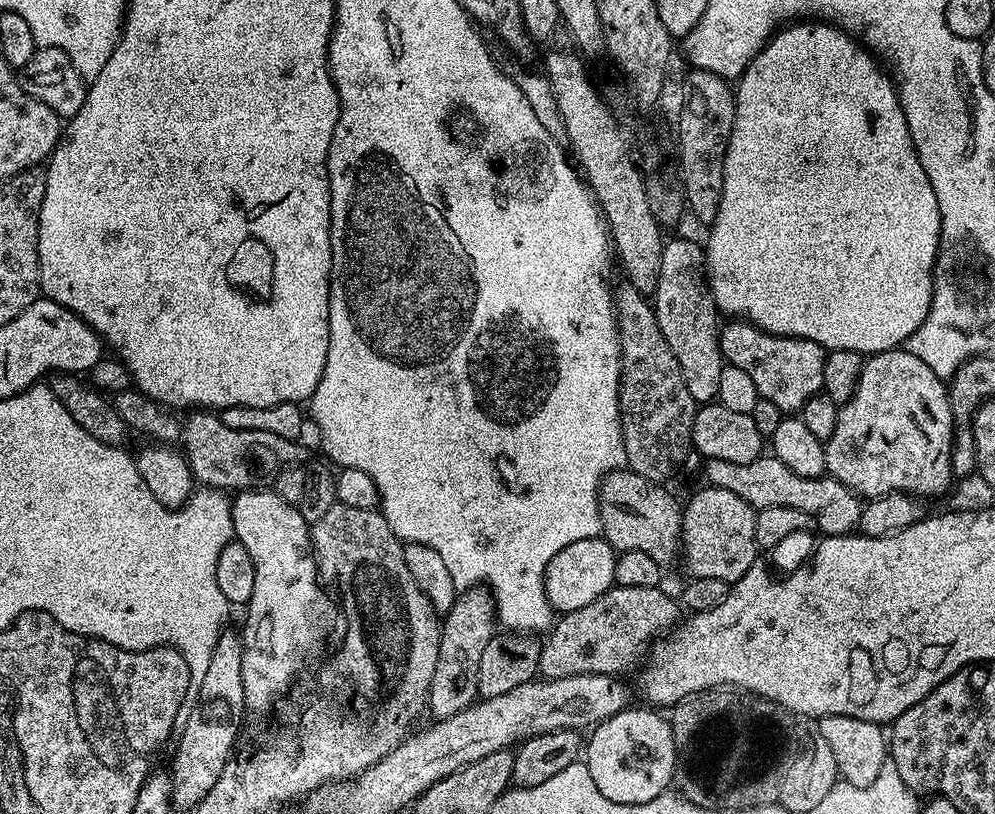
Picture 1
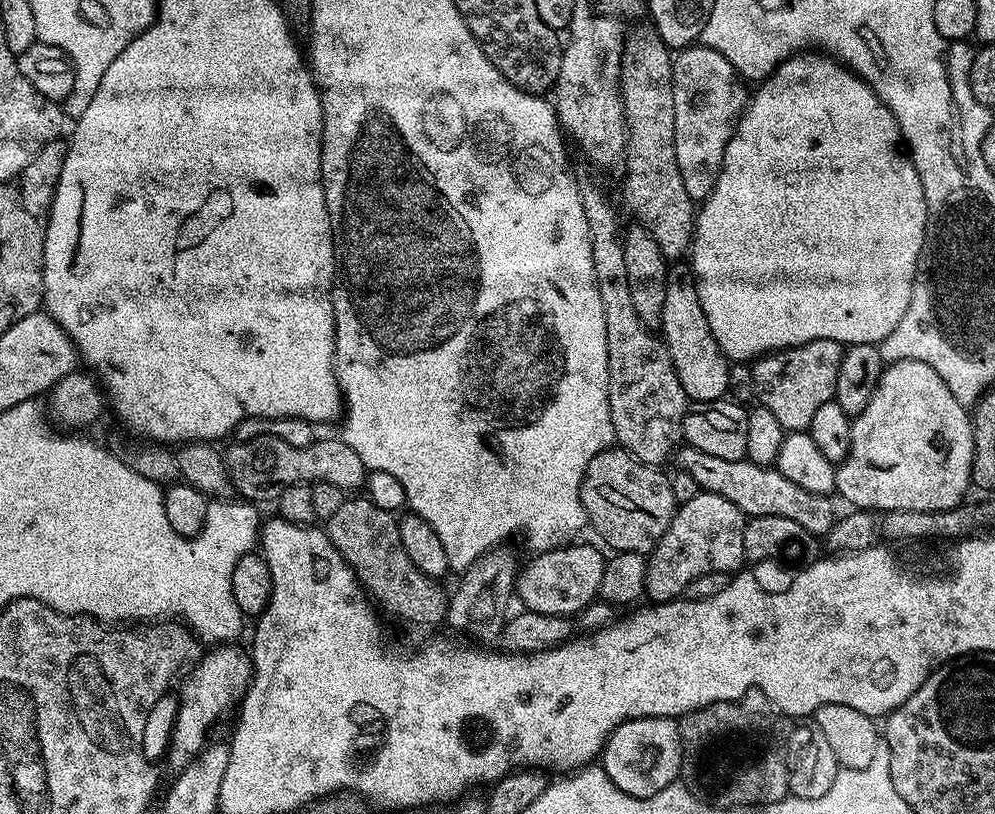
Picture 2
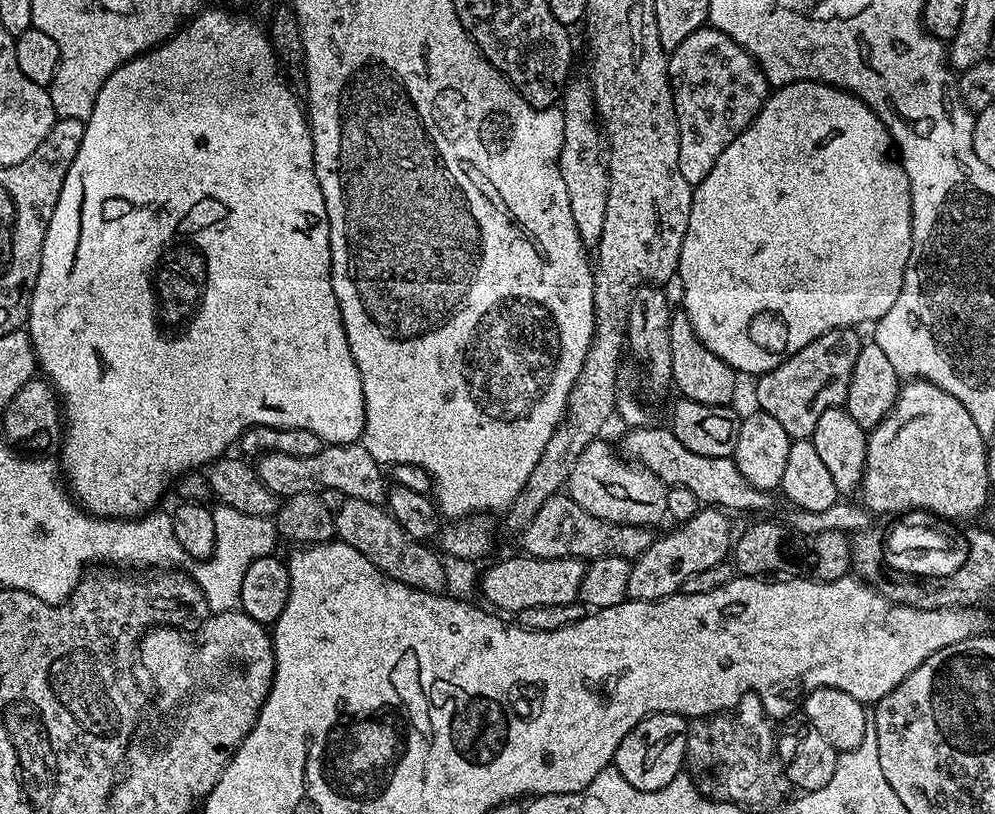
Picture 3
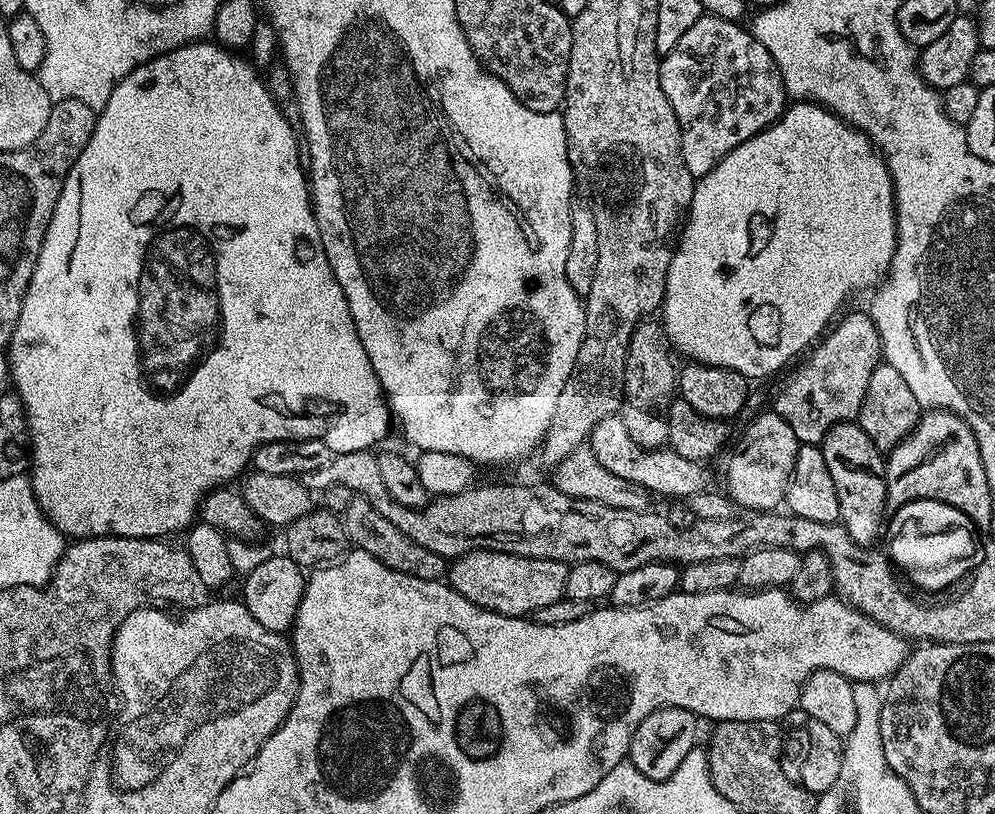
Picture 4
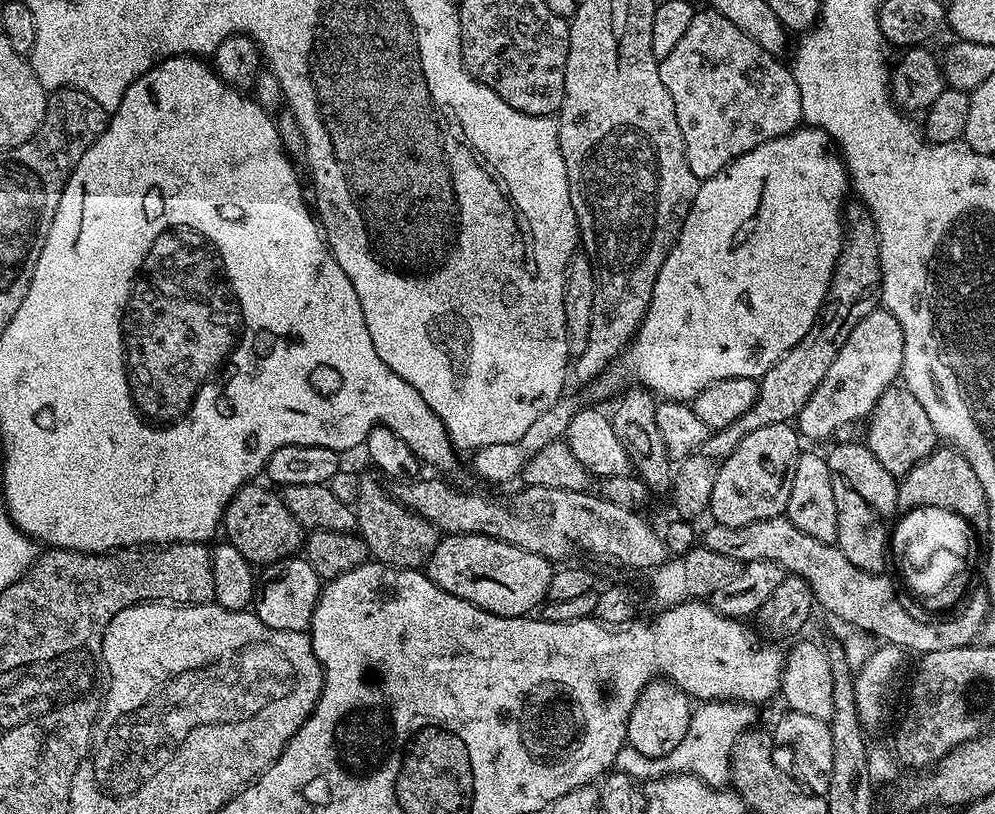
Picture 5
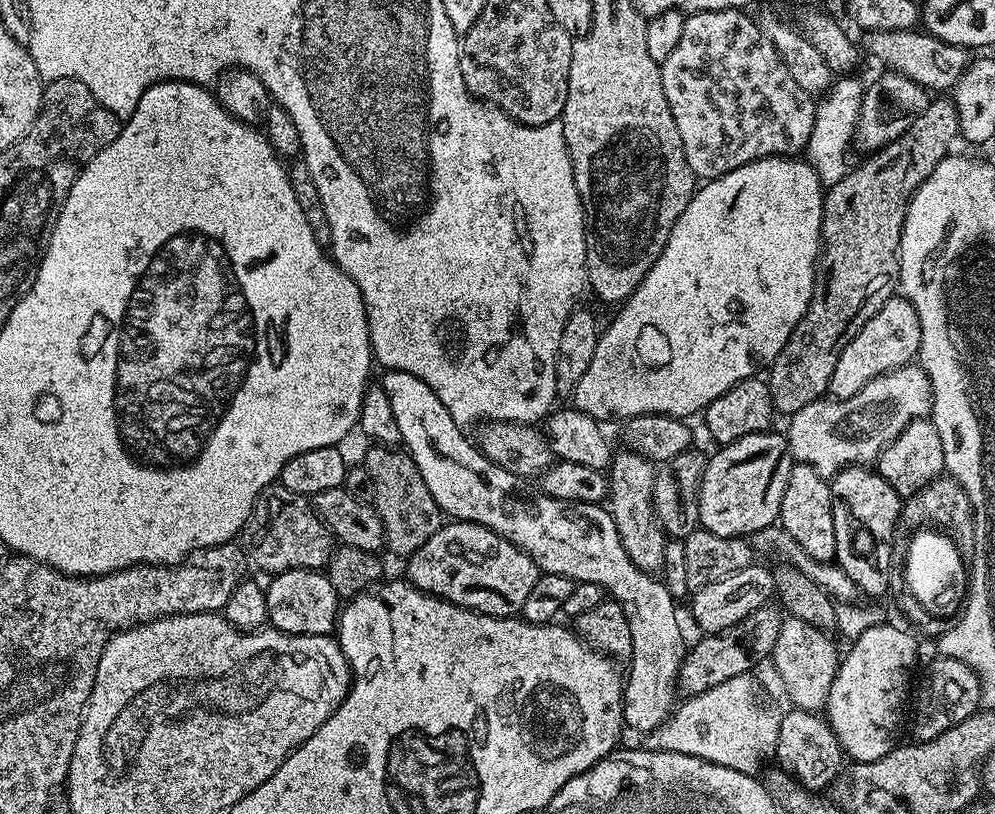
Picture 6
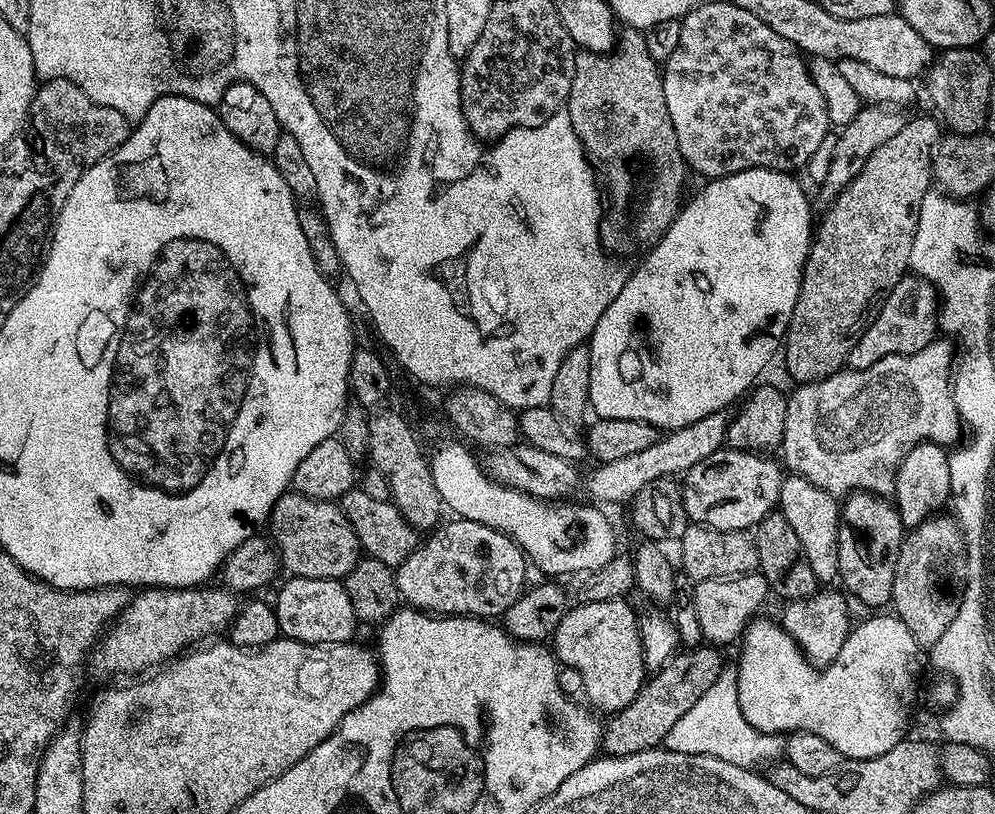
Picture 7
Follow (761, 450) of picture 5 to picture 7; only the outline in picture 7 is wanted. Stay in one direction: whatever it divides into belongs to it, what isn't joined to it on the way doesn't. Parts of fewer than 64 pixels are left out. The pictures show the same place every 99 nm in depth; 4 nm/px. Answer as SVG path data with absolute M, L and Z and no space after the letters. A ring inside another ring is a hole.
M727 446L710 454L710 458L702 458L688 472L683 473L682 487L684 505L689 521L693 524L705 524L714 530L738 530L747 532L758 525L771 512L777 511L780 502L780 487L785 478L781 465L772 461L773 457L758 452L743 452Z

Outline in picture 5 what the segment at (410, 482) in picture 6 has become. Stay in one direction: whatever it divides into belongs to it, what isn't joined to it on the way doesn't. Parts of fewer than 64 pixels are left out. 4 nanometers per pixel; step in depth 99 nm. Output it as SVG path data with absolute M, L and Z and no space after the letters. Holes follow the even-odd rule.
M365 475L361 479L358 502L354 506L358 534L366 542L371 559L389 568L423 569L436 549L436 528L430 521L405 508L393 493L391 496L375 480L375 475L372 476Z

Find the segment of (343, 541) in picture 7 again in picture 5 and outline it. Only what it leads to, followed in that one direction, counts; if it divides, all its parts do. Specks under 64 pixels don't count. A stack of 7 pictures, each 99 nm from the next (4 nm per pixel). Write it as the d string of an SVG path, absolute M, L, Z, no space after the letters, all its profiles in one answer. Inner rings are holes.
M260 482L243 484L234 498L230 498L222 521L222 532L228 535L225 536L227 543L233 544L238 554L245 556L253 566L267 566L285 560L287 556L297 555L306 539L305 528L290 514L283 495L268 488L263 488Z

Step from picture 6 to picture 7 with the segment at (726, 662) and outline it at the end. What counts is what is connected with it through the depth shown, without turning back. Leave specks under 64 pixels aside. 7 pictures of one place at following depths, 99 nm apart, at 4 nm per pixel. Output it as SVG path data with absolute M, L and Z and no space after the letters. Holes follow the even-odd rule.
M716 646L689 647L677 651L662 667L655 669L645 679L634 702L615 713L609 724L603 725L603 751L609 756L629 756L661 747L674 722L678 722L678 718L682 718L682 714L686 714L686 710L690 710L690 706L694 706L710 686L714 686L718 674L722 674L726 660L720 657L720 652Z

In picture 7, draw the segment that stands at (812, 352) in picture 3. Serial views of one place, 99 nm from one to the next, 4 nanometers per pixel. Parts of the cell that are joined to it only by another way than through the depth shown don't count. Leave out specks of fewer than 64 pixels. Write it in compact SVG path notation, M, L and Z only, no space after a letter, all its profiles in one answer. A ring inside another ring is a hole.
M905 274L888 291L878 311L867 321L864 333L856 340L854 350L850 350L847 367L874 366L874 362L894 354L909 356L931 344L937 332L938 293L936 289L920 276Z

